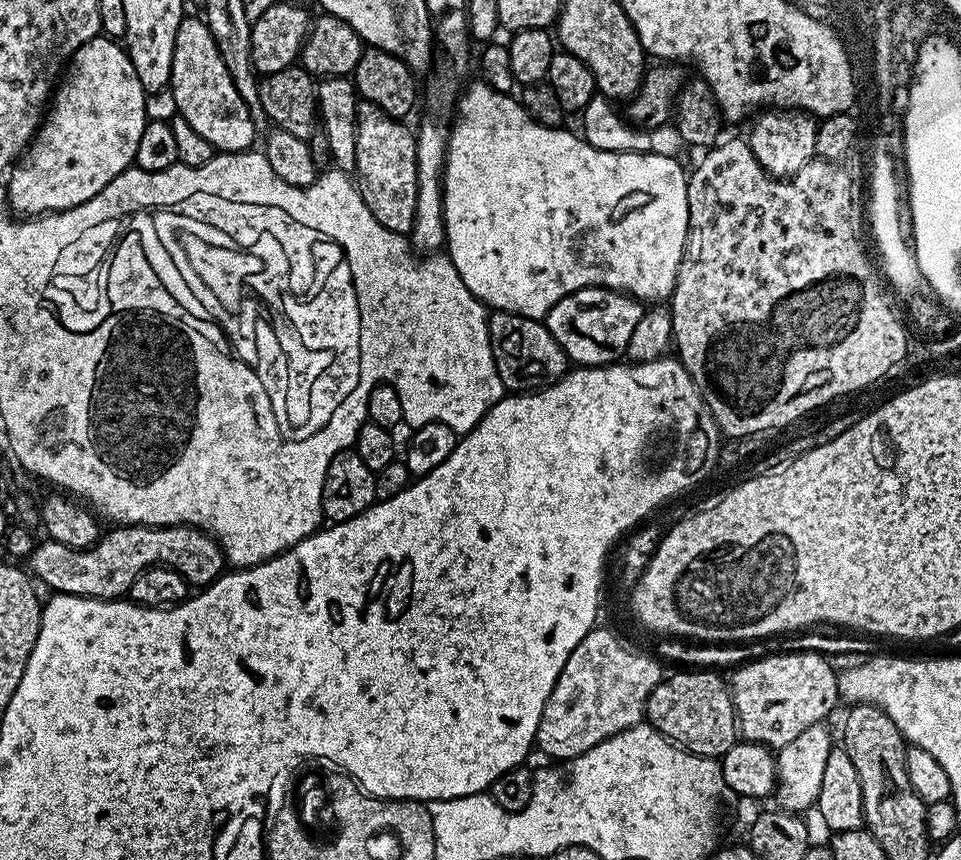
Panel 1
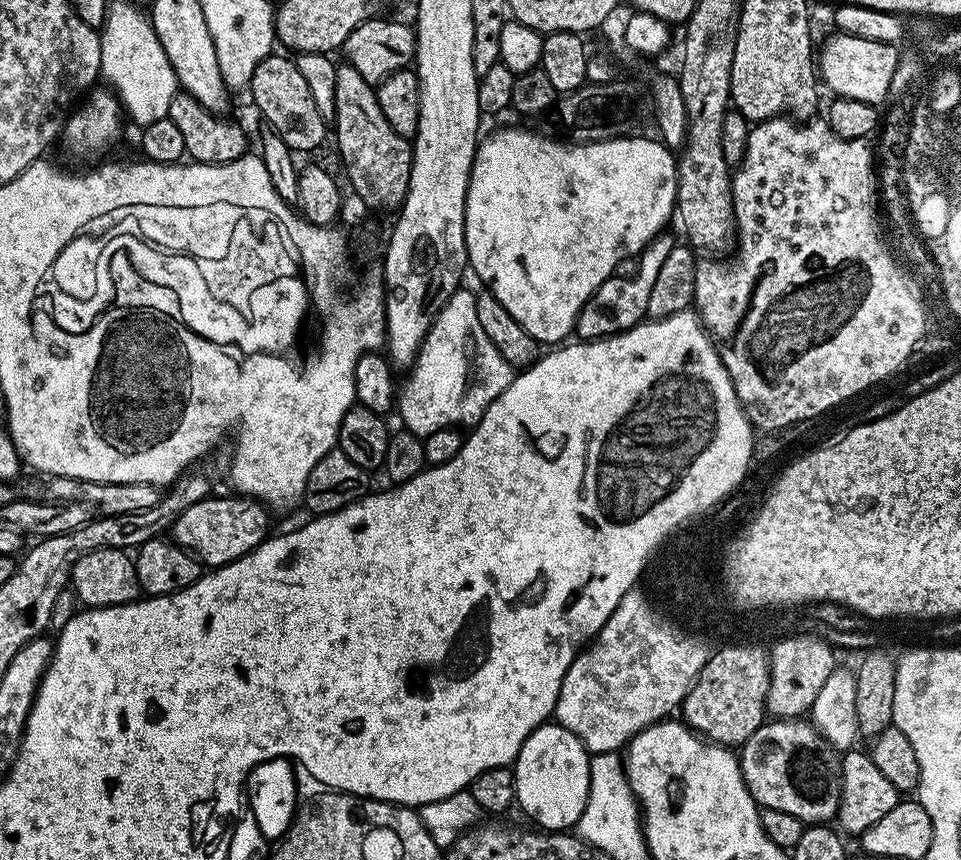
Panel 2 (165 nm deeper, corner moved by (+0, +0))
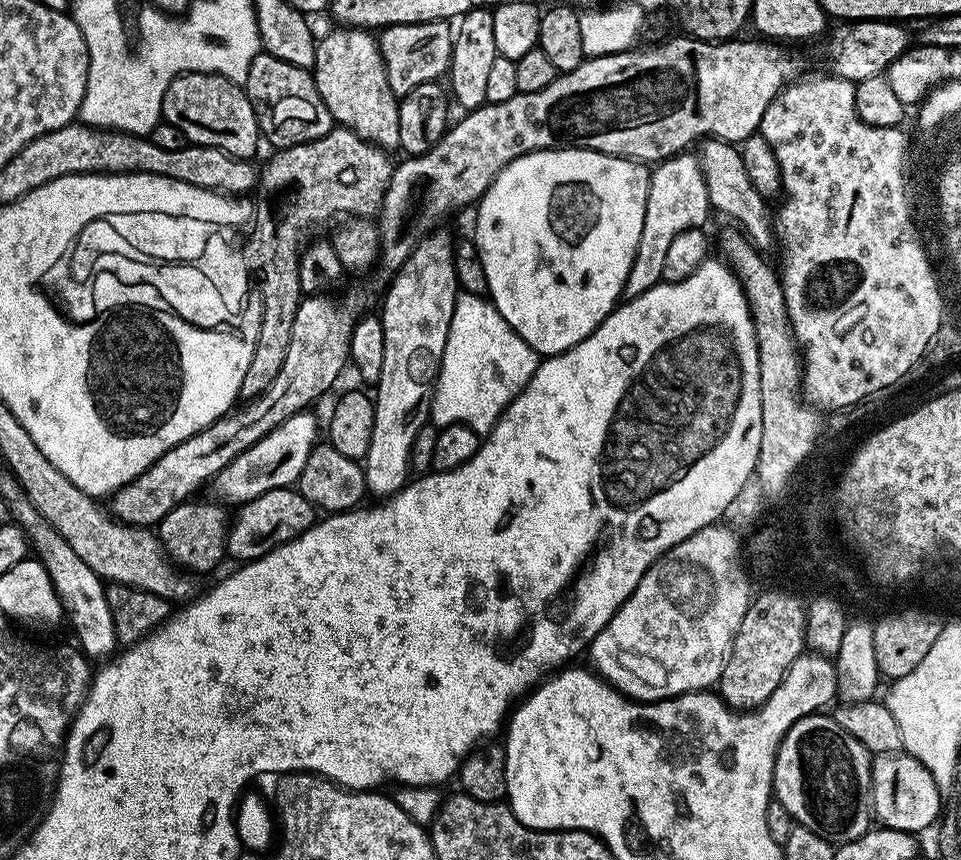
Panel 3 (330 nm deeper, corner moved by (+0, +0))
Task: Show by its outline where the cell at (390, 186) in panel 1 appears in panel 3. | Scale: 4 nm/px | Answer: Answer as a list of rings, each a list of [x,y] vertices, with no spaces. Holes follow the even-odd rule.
[[[362,28],[335,29],[316,45],[316,67],[314,75],[318,94],[326,102],[333,121],[339,127],[347,128],[366,144],[381,150],[399,149],[398,97],[390,90],[386,70],[377,37]]]

